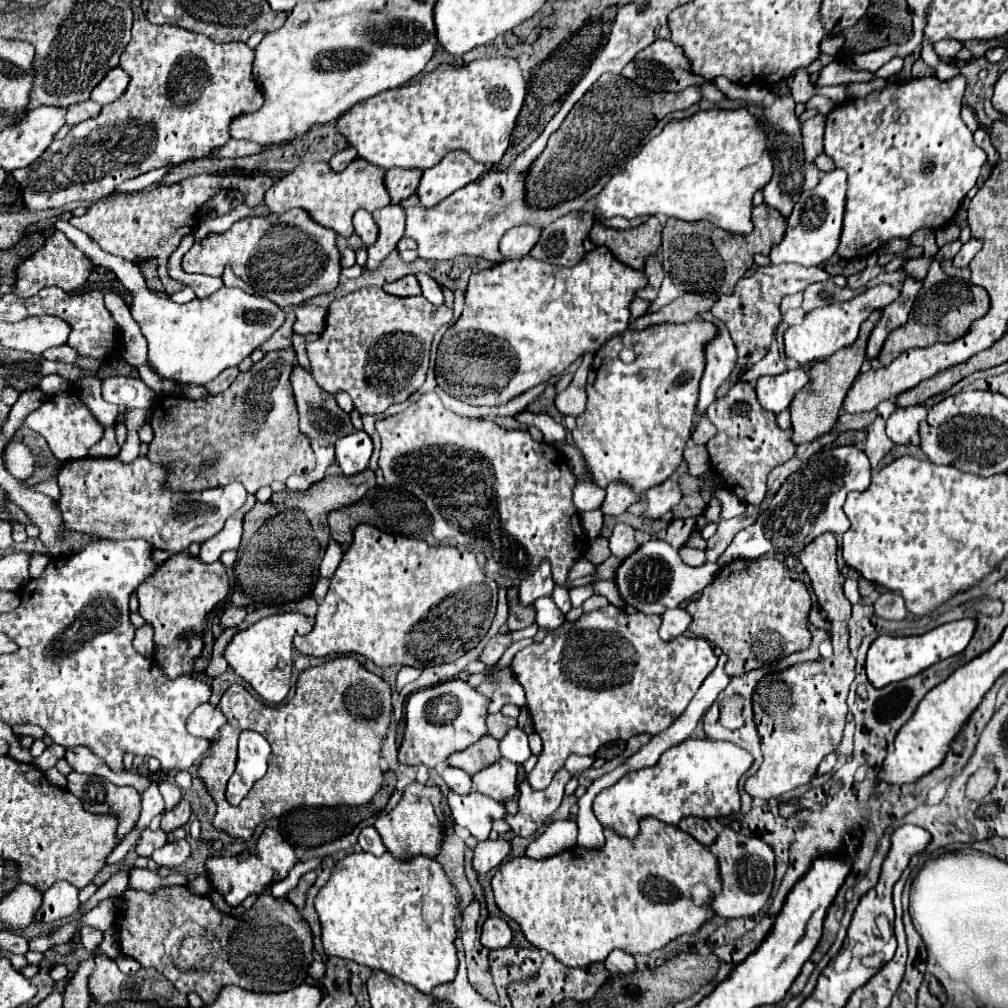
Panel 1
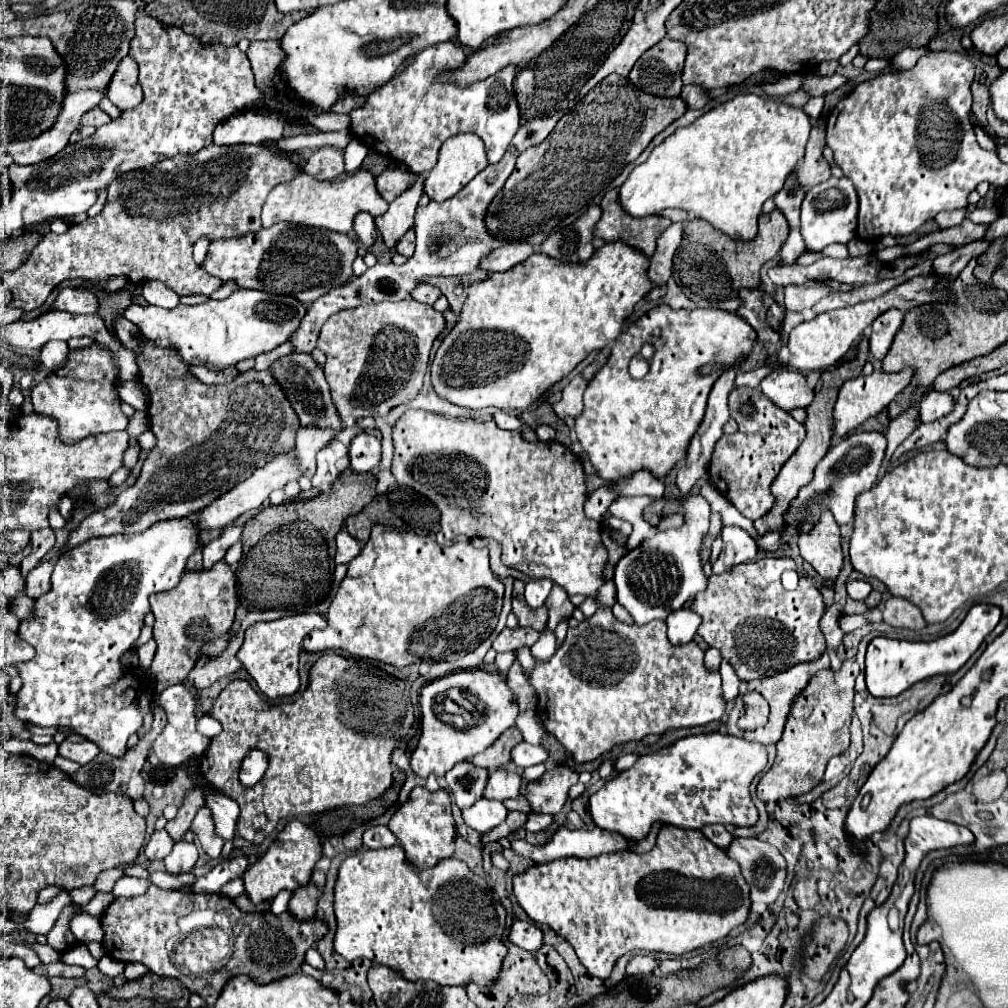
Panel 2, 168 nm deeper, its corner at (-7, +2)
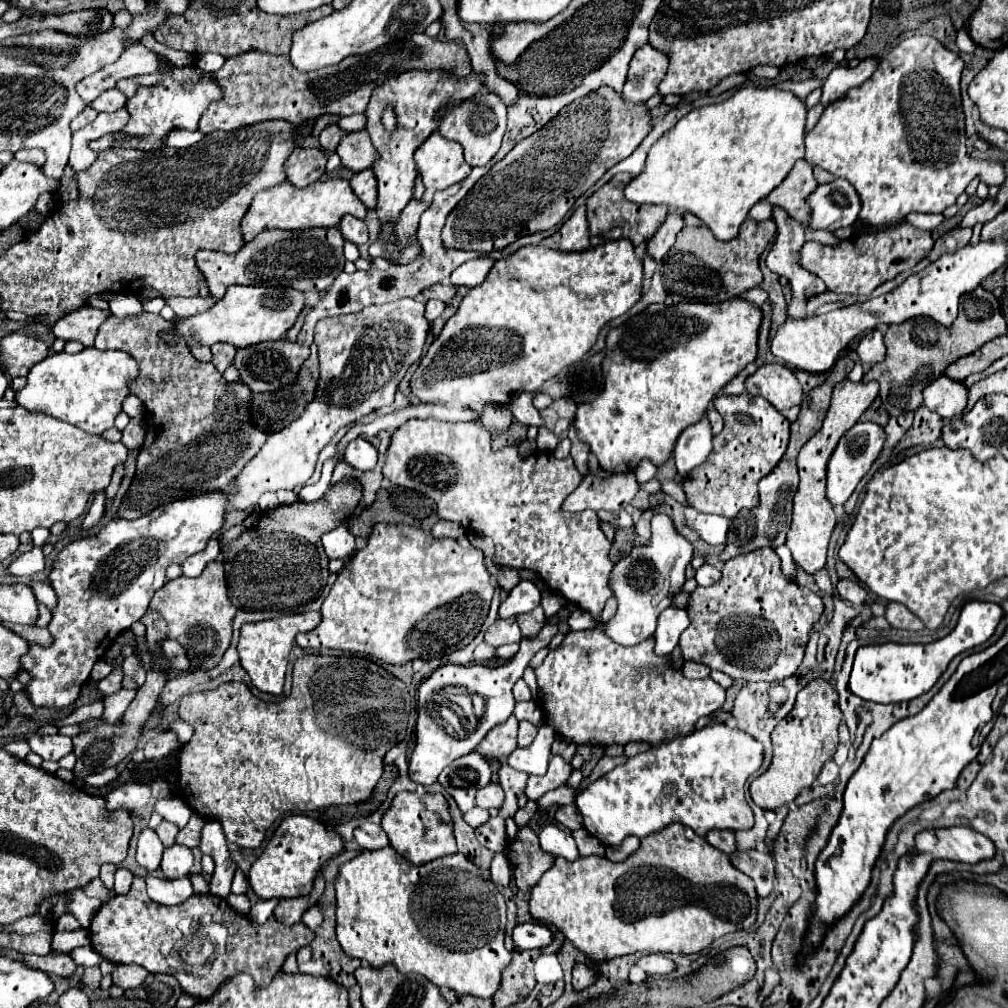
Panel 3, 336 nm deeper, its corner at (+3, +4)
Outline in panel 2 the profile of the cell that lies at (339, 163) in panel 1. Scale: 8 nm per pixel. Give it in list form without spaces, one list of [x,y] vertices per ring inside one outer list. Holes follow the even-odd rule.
[[[321,147],[309,157],[303,171],[317,179],[333,179],[345,171],[343,151],[333,147]]]

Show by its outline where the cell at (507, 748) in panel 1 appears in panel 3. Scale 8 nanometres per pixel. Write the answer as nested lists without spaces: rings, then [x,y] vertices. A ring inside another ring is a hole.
[[[541,727],[535,741],[529,747],[517,747],[509,757],[507,763],[523,771],[527,775],[543,775],[547,771],[551,759],[551,743],[555,741],[555,731],[551,727]]]

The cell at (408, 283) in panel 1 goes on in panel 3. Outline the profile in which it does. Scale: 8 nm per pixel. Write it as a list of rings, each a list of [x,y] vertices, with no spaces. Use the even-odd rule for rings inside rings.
[[[435,285],[427,289],[427,299],[439,299],[445,303],[449,303],[455,295],[457,295],[457,287],[453,285]]]

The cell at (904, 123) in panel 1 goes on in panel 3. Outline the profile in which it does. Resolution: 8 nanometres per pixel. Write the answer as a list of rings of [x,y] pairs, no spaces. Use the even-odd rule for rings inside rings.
[[[913,35],[881,57],[875,73],[859,89],[849,89],[843,99],[827,105],[817,125],[805,133],[807,163],[819,165],[855,185],[863,203],[859,213],[861,221],[875,227],[893,227],[907,213],[943,213],[945,207],[955,205],[957,197],[975,177],[981,177],[987,185],[1001,185],[1005,181],[1003,163],[975,161],[967,155],[965,117],[959,93],[961,71],[963,59],[959,53],[949,51],[929,35]]]

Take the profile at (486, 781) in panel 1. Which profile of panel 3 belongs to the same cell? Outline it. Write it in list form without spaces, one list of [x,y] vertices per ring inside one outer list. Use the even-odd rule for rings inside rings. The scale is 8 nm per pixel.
[[[495,783],[477,791],[477,807],[483,807],[483,809],[501,809],[503,799],[505,799],[503,789],[501,785],[495,785]]]

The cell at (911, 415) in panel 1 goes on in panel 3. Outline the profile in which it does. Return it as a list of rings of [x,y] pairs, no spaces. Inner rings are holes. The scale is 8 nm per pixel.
[[[941,375],[939,379],[935,379],[935,383],[931,383],[925,391],[923,391],[923,405],[935,413],[939,413],[941,417],[955,417],[959,413],[963,413],[965,405],[967,405],[967,387],[959,381],[953,381],[945,375]]]

